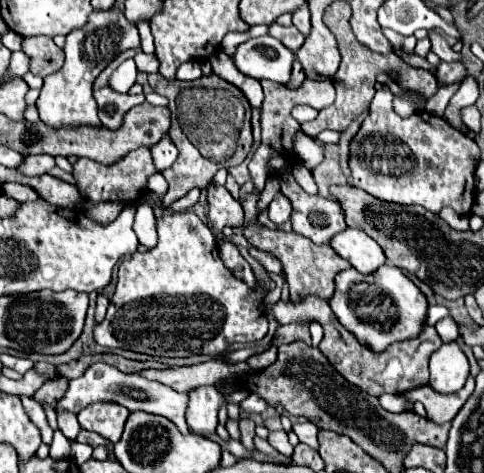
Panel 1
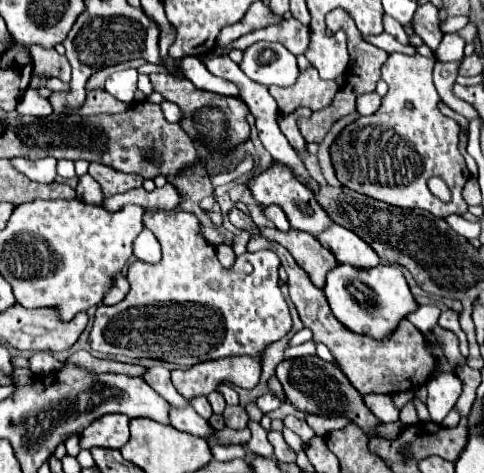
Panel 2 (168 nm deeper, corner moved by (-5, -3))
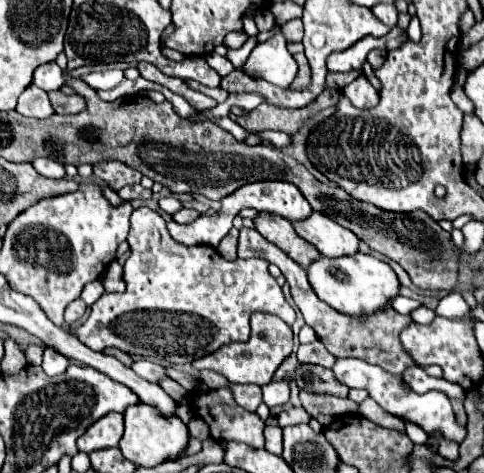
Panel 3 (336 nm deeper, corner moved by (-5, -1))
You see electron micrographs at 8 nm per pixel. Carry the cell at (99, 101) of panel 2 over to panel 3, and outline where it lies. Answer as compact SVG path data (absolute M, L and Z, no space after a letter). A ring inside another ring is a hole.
M60 90L56 92L48 92L50 102L54 106L54 112L58 114L78 114L82 110L86 110L86 98L78 96L78 94L64 94Z

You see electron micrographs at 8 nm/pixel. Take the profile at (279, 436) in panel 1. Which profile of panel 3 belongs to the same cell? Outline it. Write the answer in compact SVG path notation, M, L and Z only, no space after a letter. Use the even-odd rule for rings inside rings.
M266 426L264 438L266 438L266 450L276 456L282 456L282 428L280 426Z

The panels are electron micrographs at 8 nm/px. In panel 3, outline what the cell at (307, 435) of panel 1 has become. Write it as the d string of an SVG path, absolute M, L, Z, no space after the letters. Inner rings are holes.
M288 408L288 410L282 410L278 414L278 424L282 428L284 426L292 426L292 424L308 424L310 418L312 416L304 408Z

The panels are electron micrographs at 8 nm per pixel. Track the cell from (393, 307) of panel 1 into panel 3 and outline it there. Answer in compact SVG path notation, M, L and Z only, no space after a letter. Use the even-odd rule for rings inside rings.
M368 254L320 258L308 268L308 280L320 300L330 304L340 314L352 318L370 318L380 310L388 308L390 302L400 294L400 282L396 272L384 262Z

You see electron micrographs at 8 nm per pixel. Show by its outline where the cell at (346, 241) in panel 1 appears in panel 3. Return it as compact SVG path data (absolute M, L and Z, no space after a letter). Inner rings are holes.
M312 212L310 218L296 222L294 228L304 240L314 244L328 258L354 256L360 252L360 238L324 214Z

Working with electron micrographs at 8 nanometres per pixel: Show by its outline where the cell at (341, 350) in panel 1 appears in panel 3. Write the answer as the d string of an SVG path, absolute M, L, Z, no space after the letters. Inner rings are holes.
M240 228L240 238L238 238L238 256L240 258L252 258L252 256L258 256L258 258L266 258L268 262L276 264L282 274L286 276L288 284L290 284L290 294L296 302L296 306L300 308L304 320L308 326L314 328L318 340L326 346L326 350L334 356L344 356L344 358L360 358L368 364L378 364L382 366L386 372L390 374L396 374L400 376L406 368L414 366L414 358L404 350L402 342L400 342L400 332L412 324L412 318L410 316L402 316L398 314L394 308L386 308L382 310L382 314L374 314L374 318L366 320L366 322L356 322L356 318L346 318L342 314L338 314L334 308L326 306L326 302L322 302L310 282L308 282L308 274L306 270L296 264L294 260L288 258L286 252L282 252L276 244L268 242L256 228Z

